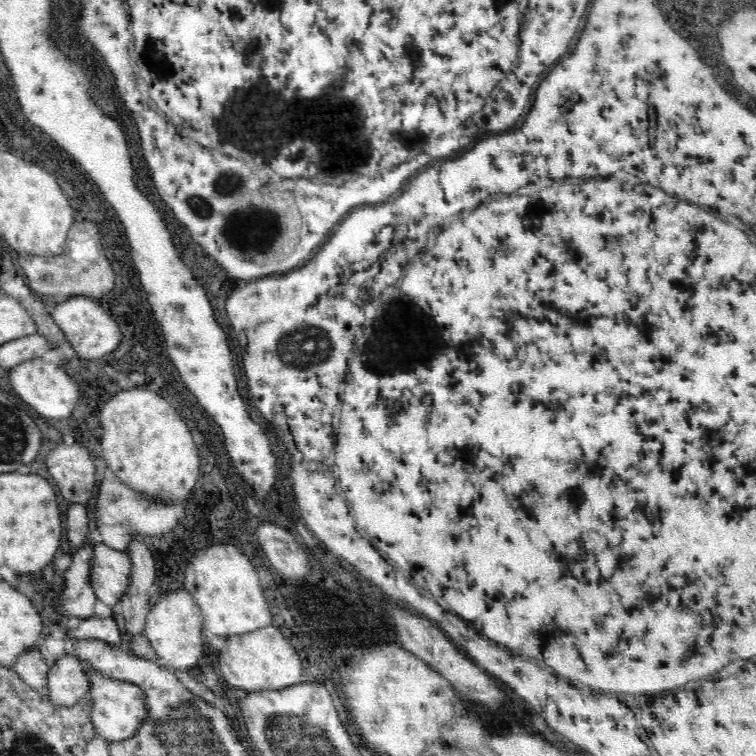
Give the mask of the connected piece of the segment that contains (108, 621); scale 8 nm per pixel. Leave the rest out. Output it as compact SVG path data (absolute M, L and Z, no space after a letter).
M94 616L82 619L79 621L78 627L68 630L67 634L70 634L72 639L98 639L104 640L112 646L120 647L120 631L114 616L106 618Z

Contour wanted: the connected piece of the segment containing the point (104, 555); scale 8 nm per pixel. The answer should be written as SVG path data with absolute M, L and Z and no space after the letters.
M103 543L95 544L90 583L98 600L112 607L128 590L131 583L132 561L125 551Z

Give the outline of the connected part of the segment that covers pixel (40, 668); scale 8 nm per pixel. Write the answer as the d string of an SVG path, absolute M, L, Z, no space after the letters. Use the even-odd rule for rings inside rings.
M40 639L34 648L31 648L27 654L20 656L12 666L12 669L28 686L41 692L46 689L46 684L48 684L46 676L50 668L38 651L38 646L42 642L43 640Z

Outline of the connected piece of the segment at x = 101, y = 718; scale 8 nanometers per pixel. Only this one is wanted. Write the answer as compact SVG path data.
M87 666L88 679L91 680L91 687L88 695L92 697L91 721L96 727L98 736L106 739L109 743L128 740L139 730L140 724L146 722L150 714L147 706L147 695L139 685L130 684L128 681L106 678L102 673Z

